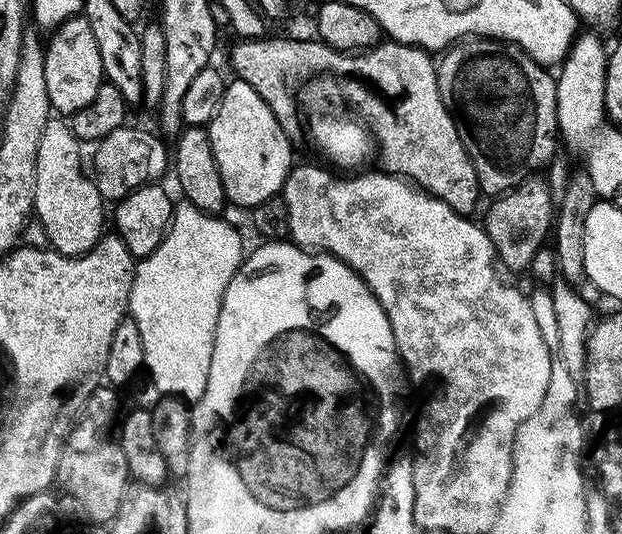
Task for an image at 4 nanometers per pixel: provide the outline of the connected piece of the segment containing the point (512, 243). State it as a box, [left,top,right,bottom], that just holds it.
[484,177,556,272]

